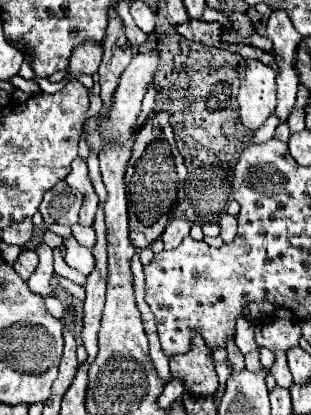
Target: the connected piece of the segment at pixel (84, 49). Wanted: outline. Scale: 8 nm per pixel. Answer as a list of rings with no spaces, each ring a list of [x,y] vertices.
[[[84,41],[80,43],[70,59],[68,71],[70,73],[86,73],[92,75],[98,71],[98,65],[102,61],[102,43],[96,41]]]

